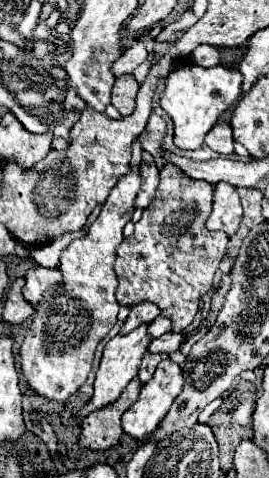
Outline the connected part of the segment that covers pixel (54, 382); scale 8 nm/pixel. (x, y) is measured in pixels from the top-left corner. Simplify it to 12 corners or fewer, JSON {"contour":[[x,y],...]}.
{"contour":[[140,173],[110,191],[20,347],[28,385],[66,401],[116,325],[114,261]]}

